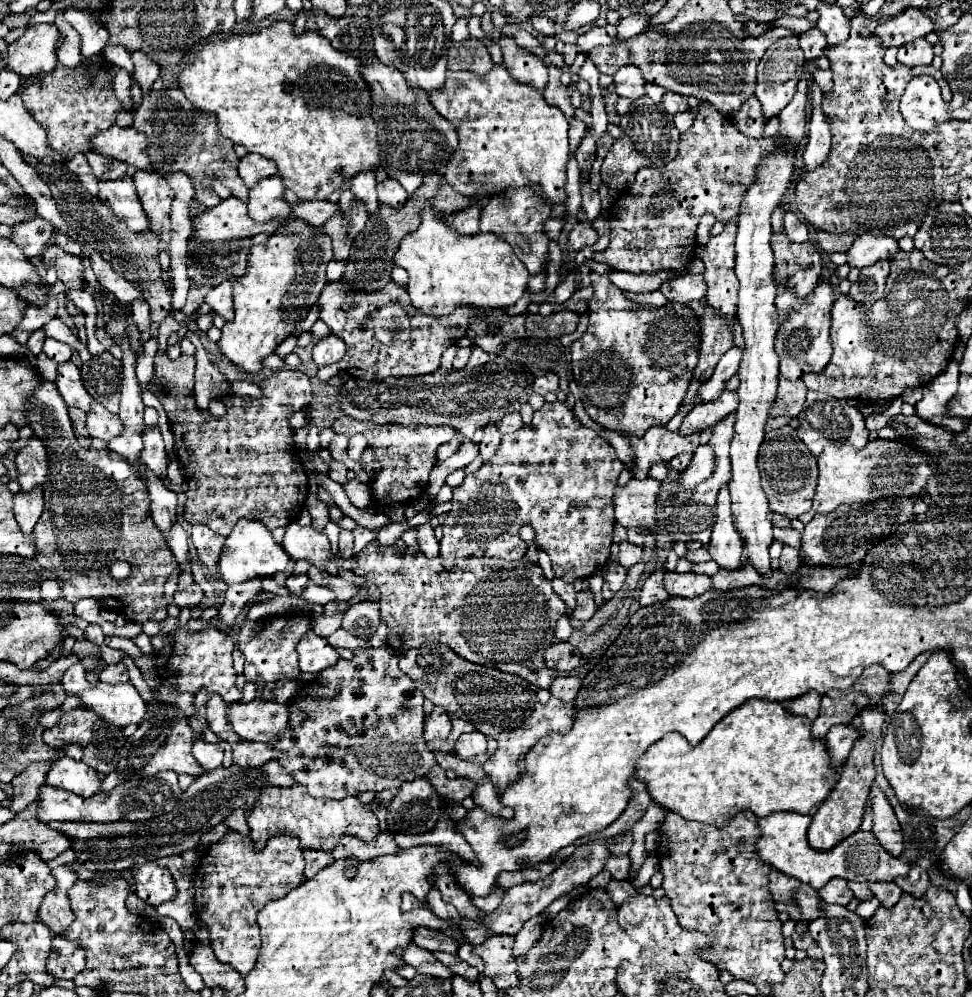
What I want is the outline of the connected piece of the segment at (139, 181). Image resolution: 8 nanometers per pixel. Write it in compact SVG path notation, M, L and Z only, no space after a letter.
M137 171L133 177L137 185L137 195L143 205L145 215L149 217L149 229L159 235L159 251L167 251L171 239L171 201L173 191L169 183L155 171Z

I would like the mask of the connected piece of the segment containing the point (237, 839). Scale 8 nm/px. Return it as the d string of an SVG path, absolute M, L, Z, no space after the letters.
M229 831L217 843L209 845L201 855L205 855L205 857L197 863L197 869L195 869L197 917L209 929L211 947L217 955L217 959L229 963L241 975L247 975L257 961L259 945L261 945L261 935L259 935L257 921L255 921L257 913L269 901L285 897L285 893L279 893L279 885L287 885L289 889L295 889L305 881L303 851L301 851L301 847L297 847L297 839L293 839L293 837L273 837L273 841L269 841L269 845L261 853L257 853L257 851L253 851L251 839L247 835L239 835L237 831Z

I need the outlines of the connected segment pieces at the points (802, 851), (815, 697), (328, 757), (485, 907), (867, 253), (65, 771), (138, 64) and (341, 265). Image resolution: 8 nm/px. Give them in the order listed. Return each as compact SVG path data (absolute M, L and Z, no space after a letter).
M773 813L769 817L759 819L759 829L763 837L757 841L757 851L761 859L775 867L777 871L799 879L801 883L811 885L813 889L821 889L829 879L841 877L845 881L875 881L889 883L897 877L907 877L909 863L887 853L881 843L873 837L873 833L855 831L847 839L829 851L815 851L807 841L807 829L811 825L811 815L803 813Z
M813 691L805 693L805 697L797 697L797 701L787 703L789 713L807 717L807 719L811 719L811 721L817 719L819 707L821 707L821 695L819 695L819 693L813 693Z
M387 645L385 647L369 647L369 649L355 649L353 651L353 659L345 661L345 659L339 659L337 665L321 671L313 681L305 683L299 693L293 697L293 701L289 703L289 725L287 729L283 729L279 733L279 739L275 743L271 743L271 749L277 749L281 751L281 755L277 757L277 761L283 765L283 769L301 785L307 787L309 795L311 797L325 797L325 799L345 799L345 797L353 797L357 795L359 791L383 791L383 789L397 789L401 787L403 783L407 781L413 781L415 777L423 777L437 761L435 761L435 755L427 749L427 743L423 739L423 697L421 697L421 691L415 689L413 681L407 681L405 673L401 673L399 665L397 665L399 657L397 653L393 653L393 649L389 649Z
M497 887L493 893L489 893L487 897L473 897L471 899L471 903L477 907L477 909L481 909L481 911L485 911L485 913L493 913L499 905L501 905L501 899L503 899L503 889L501 887Z
M857 235L851 249L847 251L849 267L869 267L879 259L893 259L897 255L899 245L893 237L883 235Z
M67 755L61 757L61 761L57 761L57 765L51 765L45 783L51 787L71 791L81 797L93 797L101 791L101 779L99 779L97 771Z
M135 51L133 53L133 63L135 63L135 77L137 77L137 85L141 85L143 93L151 91L153 81L159 77L159 65L153 63L145 53Z
M333 259L329 265L327 265L327 281L337 281L343 277L345 273L345 265L347 265L347 259Z

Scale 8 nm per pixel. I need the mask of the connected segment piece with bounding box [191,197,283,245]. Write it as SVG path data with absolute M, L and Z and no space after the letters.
M229 197L227 201L221 201L217 207L193 219L193 227L197 229L191 243L231 243L257 233L275 233L281 223L283 221L277 219L269 223L255 223L249 219L245 203Z

